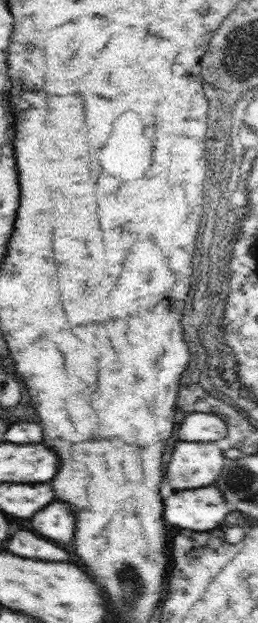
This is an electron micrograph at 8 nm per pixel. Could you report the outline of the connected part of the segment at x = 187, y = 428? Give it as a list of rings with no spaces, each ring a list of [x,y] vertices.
[[[193,412],[187,415],[183,425],[179,427],[179,437],[181,441],[219,441],[227,437],[226,423],[217,415],[207,415],[207,413]]]

